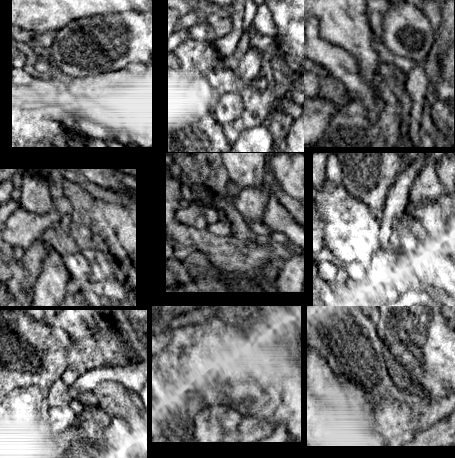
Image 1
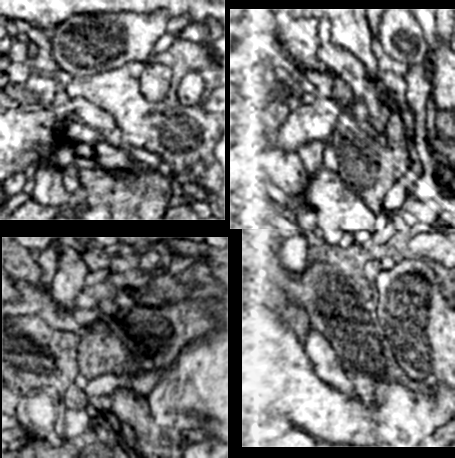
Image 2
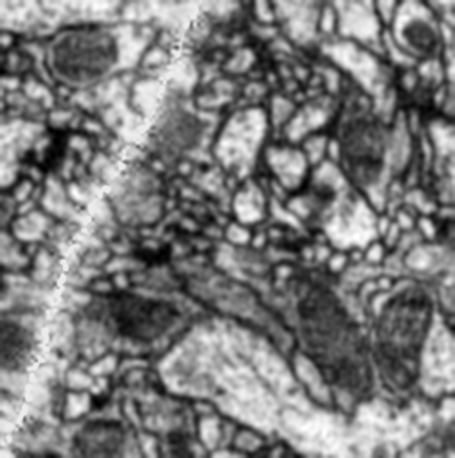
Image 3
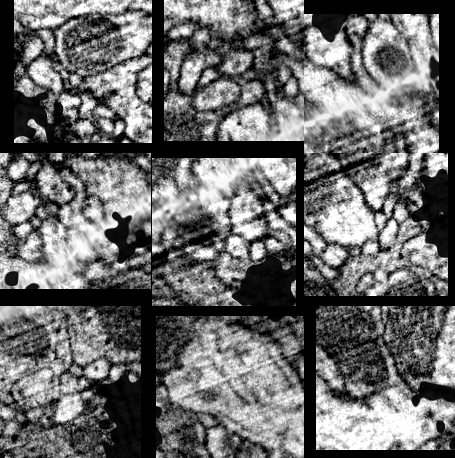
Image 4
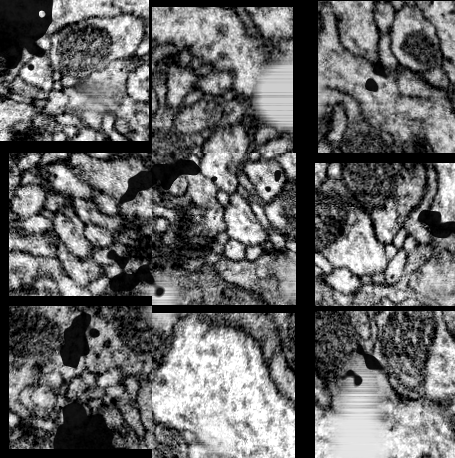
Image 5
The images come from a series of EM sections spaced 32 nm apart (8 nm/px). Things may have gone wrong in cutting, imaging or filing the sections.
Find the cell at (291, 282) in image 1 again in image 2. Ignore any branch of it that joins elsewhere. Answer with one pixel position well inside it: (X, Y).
(294, 255)

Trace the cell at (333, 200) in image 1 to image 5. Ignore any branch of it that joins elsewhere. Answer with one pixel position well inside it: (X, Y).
(327, 223)

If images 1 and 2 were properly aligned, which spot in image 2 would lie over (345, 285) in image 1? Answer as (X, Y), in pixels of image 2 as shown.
(350, 246)

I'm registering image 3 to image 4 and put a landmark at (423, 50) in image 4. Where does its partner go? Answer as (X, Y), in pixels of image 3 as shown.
(450, 22)

